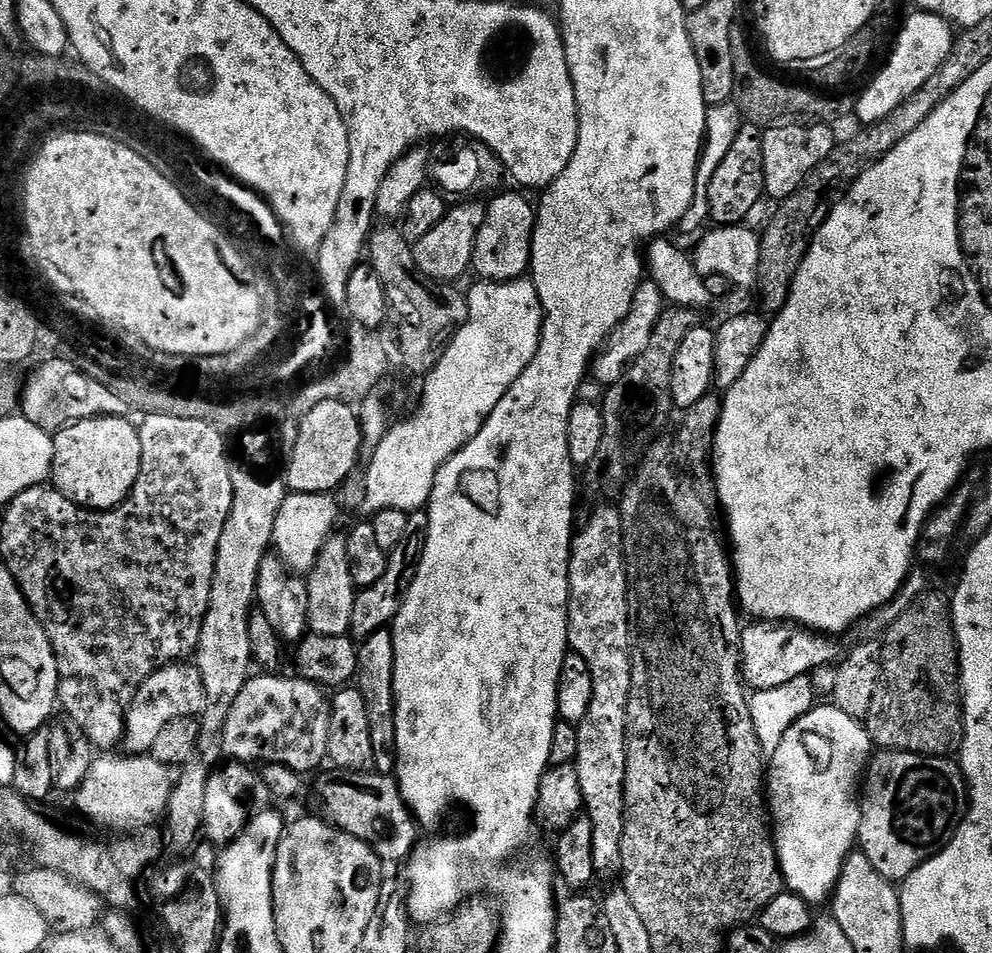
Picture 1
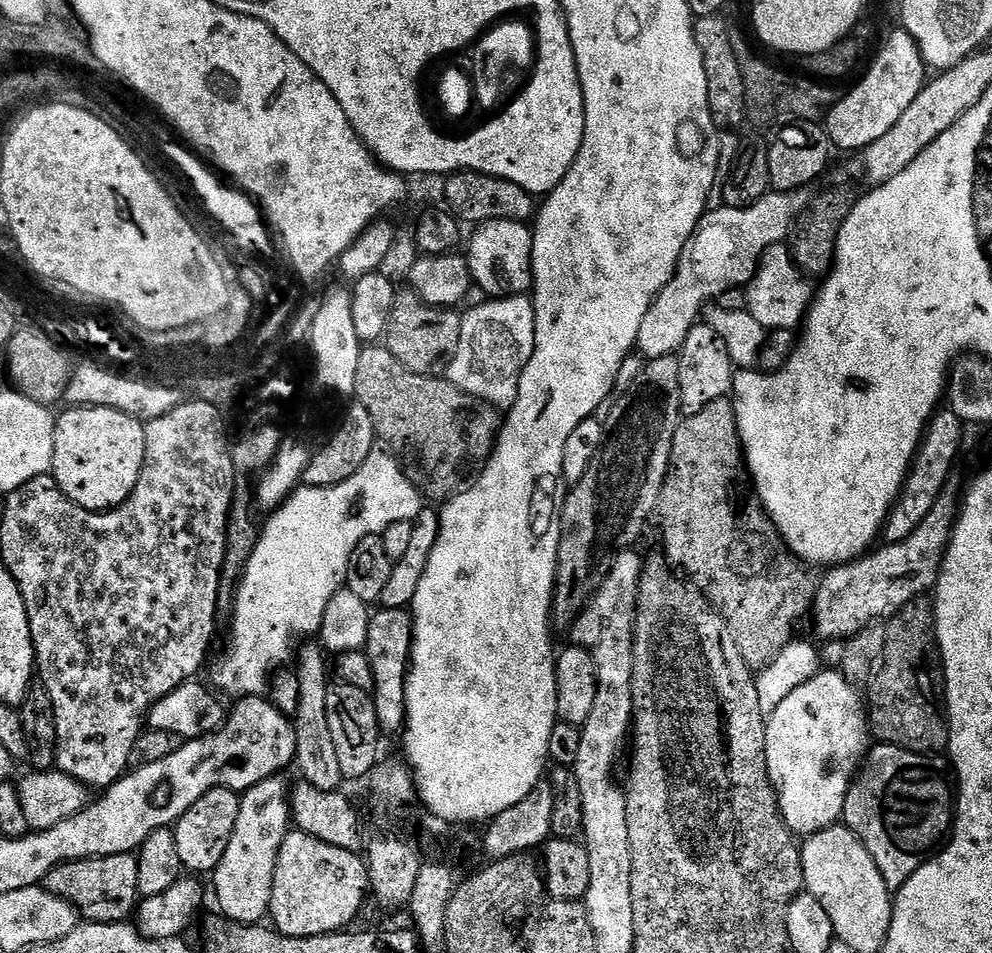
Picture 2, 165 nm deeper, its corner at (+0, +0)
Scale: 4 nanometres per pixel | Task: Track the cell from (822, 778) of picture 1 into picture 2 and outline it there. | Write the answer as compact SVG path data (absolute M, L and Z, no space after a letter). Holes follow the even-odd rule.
M836 670L820 671L767 717L766 766L782 818L797 837L814 836L843 817L848 790L870 748L868 740L865 701Z

